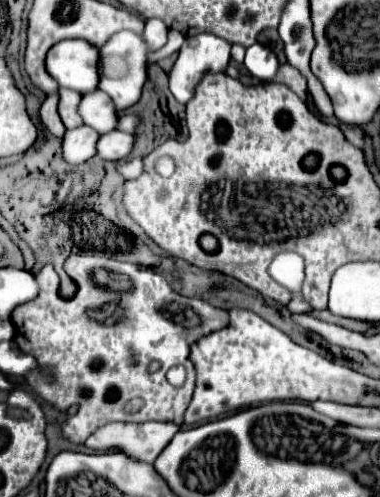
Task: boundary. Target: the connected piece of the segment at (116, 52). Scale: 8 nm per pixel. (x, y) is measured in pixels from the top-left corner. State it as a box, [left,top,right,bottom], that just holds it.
[98,19,164,110]

